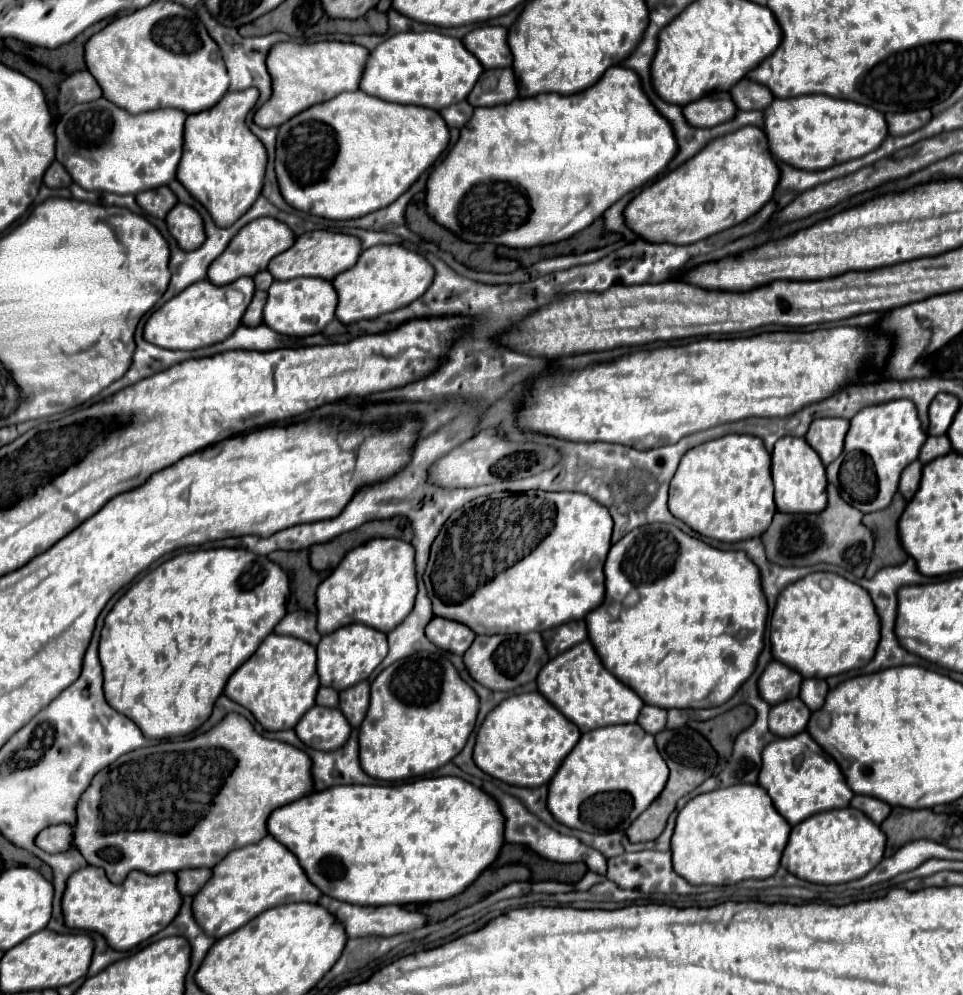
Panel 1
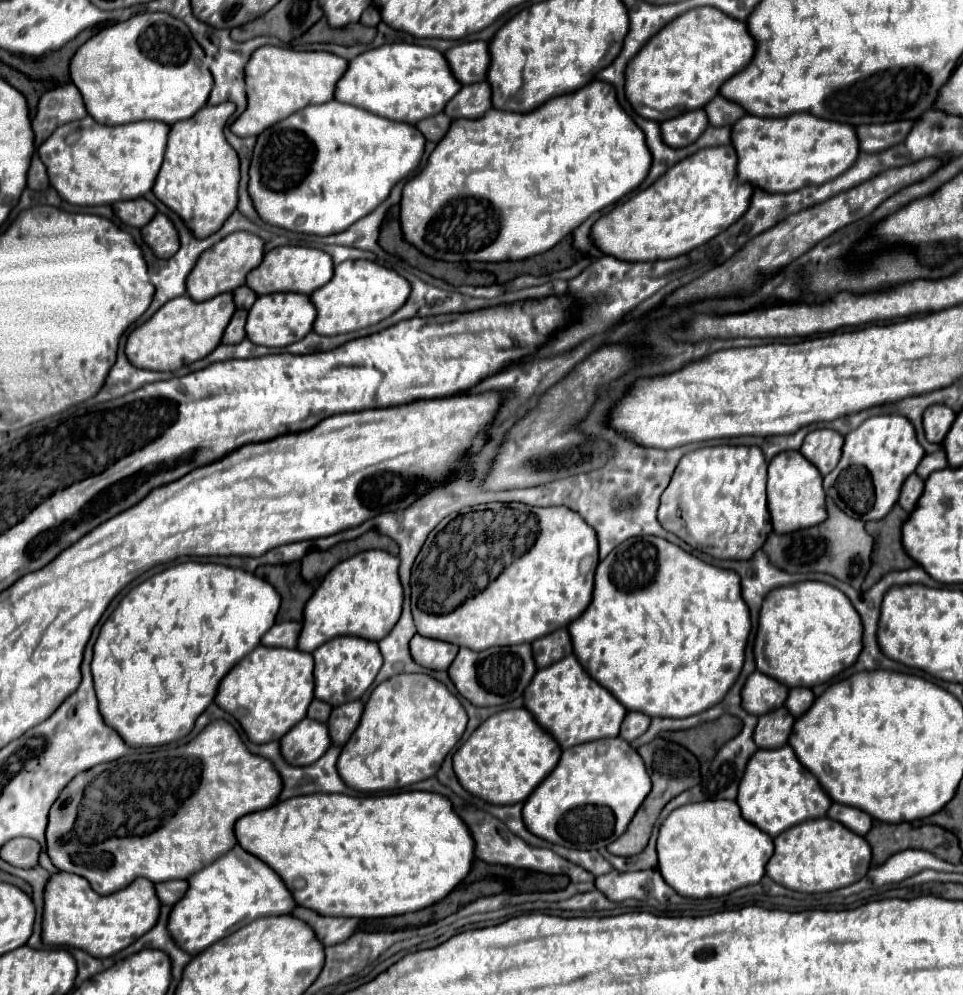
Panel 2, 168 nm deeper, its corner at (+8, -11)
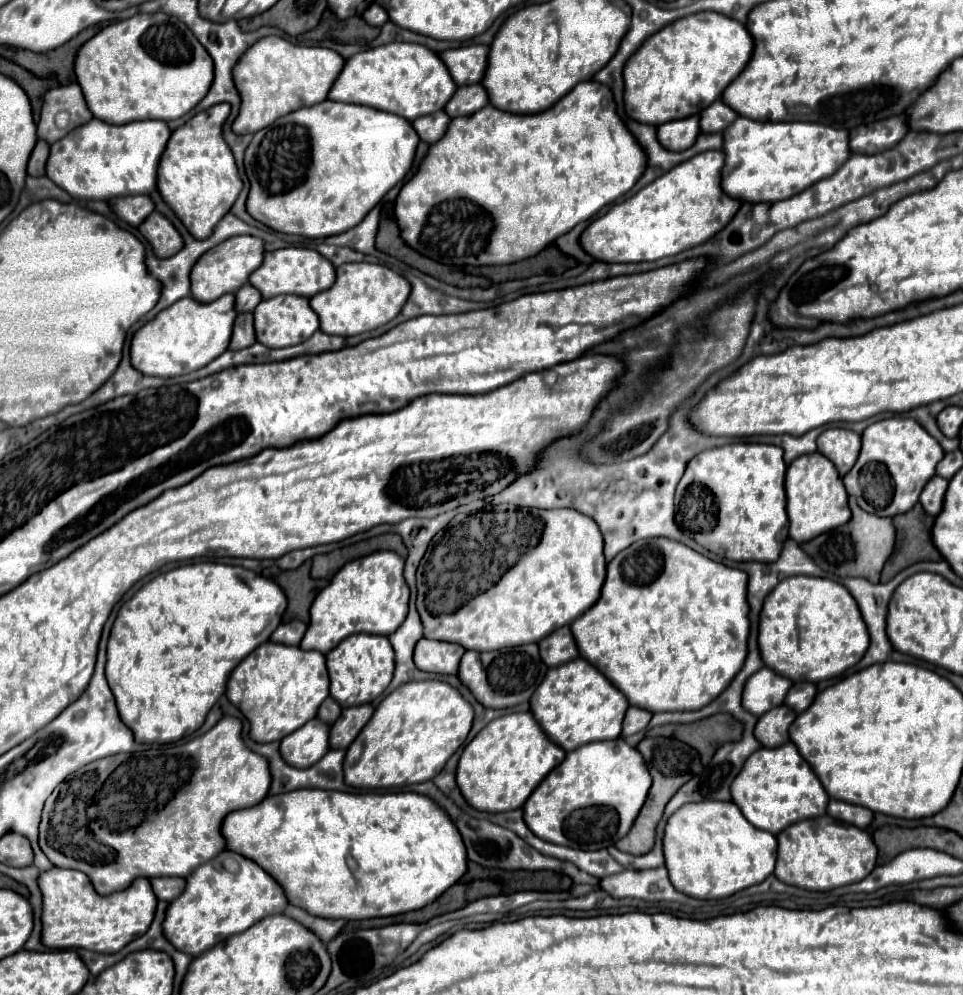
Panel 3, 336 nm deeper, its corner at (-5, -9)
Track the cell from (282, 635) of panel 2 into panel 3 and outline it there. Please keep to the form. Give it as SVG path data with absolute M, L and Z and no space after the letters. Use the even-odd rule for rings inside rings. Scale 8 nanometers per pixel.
M293 619L289 623L281 623L275 629L275 633L271 635L271 641L273 643L283 643L283 645L299 645L305 631L307 631L307 625L299 619Z

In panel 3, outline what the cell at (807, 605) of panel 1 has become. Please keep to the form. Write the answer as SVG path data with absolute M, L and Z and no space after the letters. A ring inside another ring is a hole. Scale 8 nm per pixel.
M787 577L765 597L757 643L769 669L793 683L817 683L853 667L869 647L869 633L855 599L841 583L821 577Z

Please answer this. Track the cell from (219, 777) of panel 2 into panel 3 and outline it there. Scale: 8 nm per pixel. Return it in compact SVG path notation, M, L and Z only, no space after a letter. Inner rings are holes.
M221 717L213 729L209 729L207 733L197 735L185 743L151 747L151 749L139 751L139 753L119 753L119 755L103 757L103 759L83 765L79 771L75 771L71 777L67 777L67 781L57 785L53 789L51 797L47 797L43 813L41 813L41 823L39 823L39 847L47 855L47 859L51 863L55 863L57 867L77 869L77 871L87 873L89 881L93 883L93 887L99 895L111 895L115 891L123 891L137 877L147 879L151 879L151 877L185 878L195 867L211 861L215 855L219 855L225 849L225 839L221 835L221 823L223 823L225 815L231 811L237 811L237 809L253 807L259 801L263 801L269 785L271 785L271 773L267 771L267 759L259 757L257 753L253 753L245 747L245 743L241 739L241 721L237 717Z

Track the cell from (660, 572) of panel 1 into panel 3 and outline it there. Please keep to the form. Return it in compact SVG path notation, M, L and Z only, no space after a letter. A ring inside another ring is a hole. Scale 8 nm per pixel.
M665 537L641 539L641 541L635 541L633 545L629 545L627 549L623 549L621 553L617 553L607 563L607 579L603 583L599 601L571 623L571 633L575 637L575 643L579 645L579 655L585 661L589 661L591 665L595 665L627 697L629 705L633 705L633 707L636 705L651 713L695 711L695 709L701 709L707 703L711 703L715 697L719 697L723 693L723 689L727 689L727 685L739 673L739 669L743 667L743 661L747 657L747 637L749 637L749 617L747 617L749 605L747 605L745 595L747 595L747 573L733 569L733 567L725 567L721 563L715 563L673 539L665 539Z

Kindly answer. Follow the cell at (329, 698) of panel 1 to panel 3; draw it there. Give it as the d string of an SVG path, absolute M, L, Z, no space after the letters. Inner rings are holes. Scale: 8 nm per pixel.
M327 697L327 699L321 703L317 717L319 717L321 721L325 721L327 725L333 725L333 723L337 721L339 713L341 713L341 707L339 707L339 703L337 703L337 701L333 701L331 697Z

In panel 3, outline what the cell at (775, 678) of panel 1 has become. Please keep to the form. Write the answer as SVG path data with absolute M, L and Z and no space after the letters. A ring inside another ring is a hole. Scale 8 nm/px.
M763 667L759 669L759 673L753 673L747 679L747 685L743 689L743 707L759 717L761 713L767 713L771 707L781 705L789 687L789 679L779 677L775 671Z

